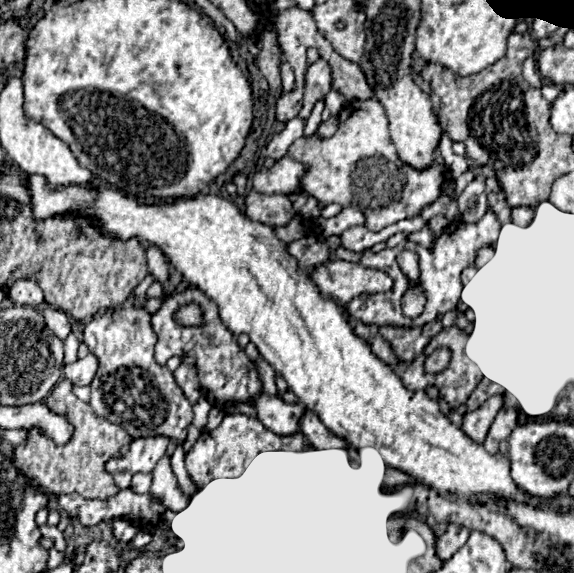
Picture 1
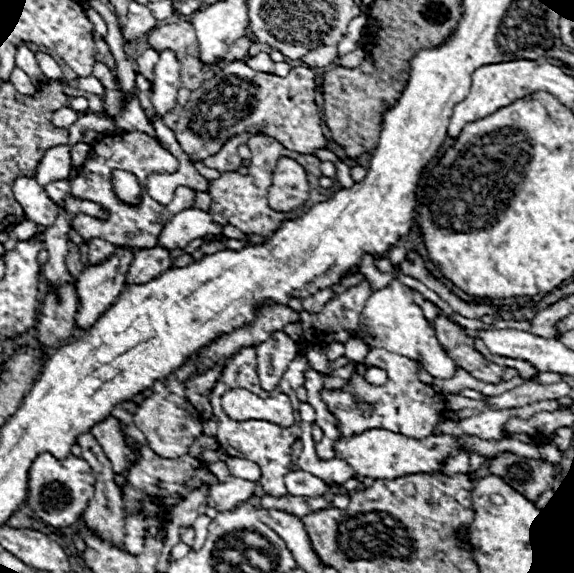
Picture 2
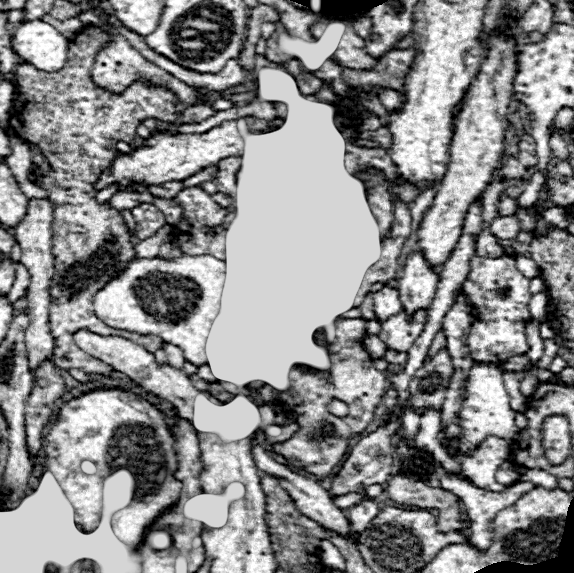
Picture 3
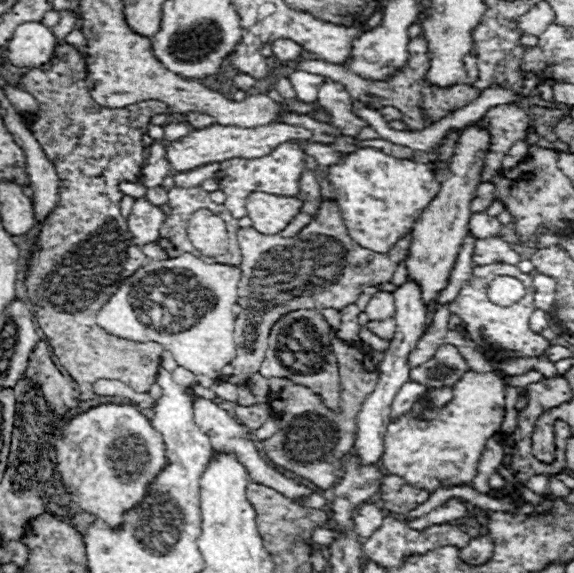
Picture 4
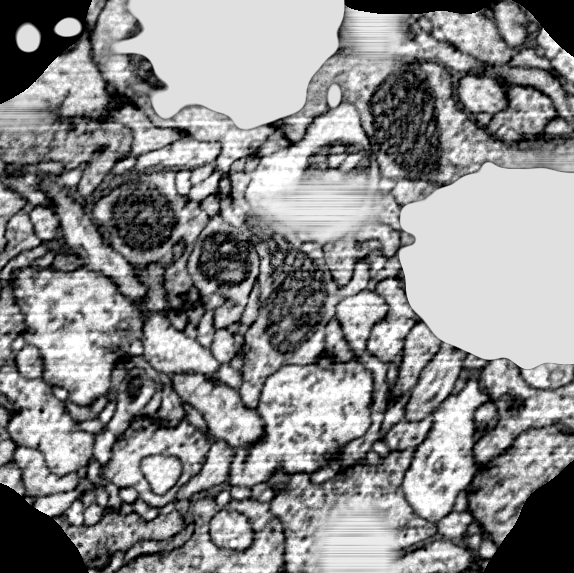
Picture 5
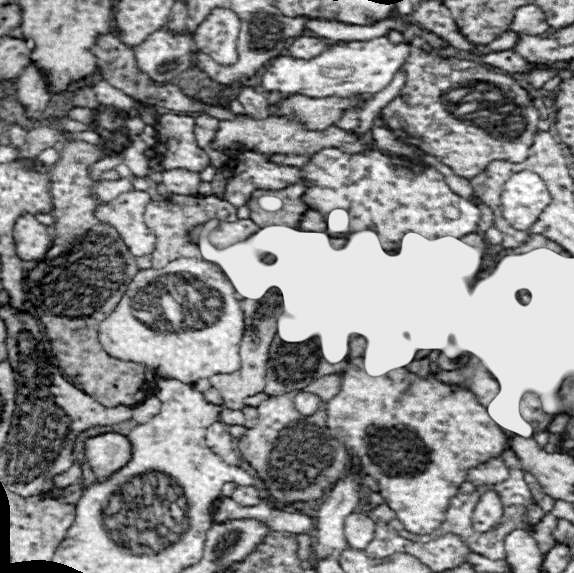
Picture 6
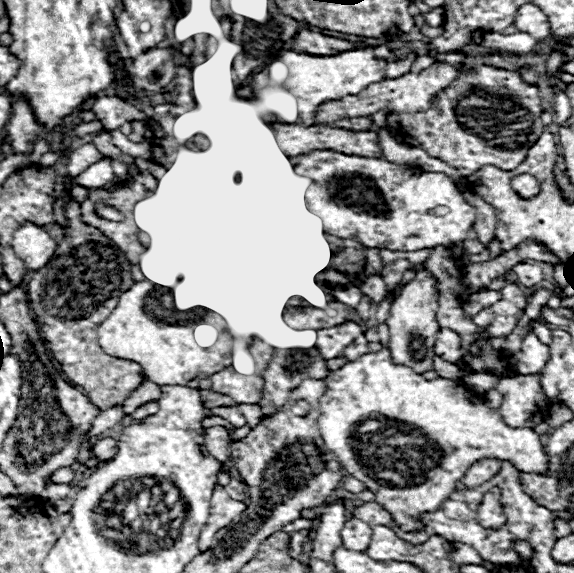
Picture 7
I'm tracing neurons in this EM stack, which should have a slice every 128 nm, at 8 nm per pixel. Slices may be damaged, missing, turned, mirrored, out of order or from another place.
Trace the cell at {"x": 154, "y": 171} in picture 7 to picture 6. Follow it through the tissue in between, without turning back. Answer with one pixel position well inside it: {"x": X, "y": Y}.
{"x": 177, "y": 183}

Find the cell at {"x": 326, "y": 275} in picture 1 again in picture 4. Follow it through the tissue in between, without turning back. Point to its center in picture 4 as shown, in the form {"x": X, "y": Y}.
{"x": 271, "y": 214}

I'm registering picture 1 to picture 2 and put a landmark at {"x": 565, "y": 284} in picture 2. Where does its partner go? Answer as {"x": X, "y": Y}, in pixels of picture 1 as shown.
{"x": 204, "y": 21}

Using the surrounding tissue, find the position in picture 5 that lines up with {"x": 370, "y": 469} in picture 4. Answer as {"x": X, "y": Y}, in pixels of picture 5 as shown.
{"x": 88, "y": 260}

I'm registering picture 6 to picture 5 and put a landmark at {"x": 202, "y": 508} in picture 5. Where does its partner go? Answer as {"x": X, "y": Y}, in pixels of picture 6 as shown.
{"x": 520, "y": 241}

